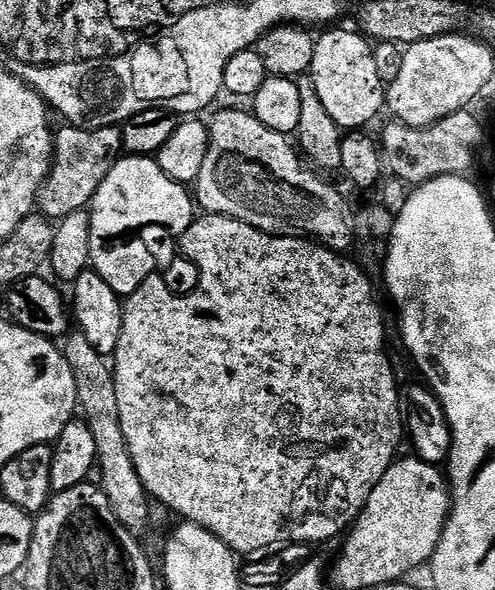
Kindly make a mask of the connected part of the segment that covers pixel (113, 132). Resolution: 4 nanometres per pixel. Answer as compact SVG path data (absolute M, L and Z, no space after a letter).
M65 125L54 136L54 156L50 170L35 192L36 210L51 221L60 221L70 214L82 212L91 204L101 181L110 173L122 154L123 135L118 126L100 129Z

